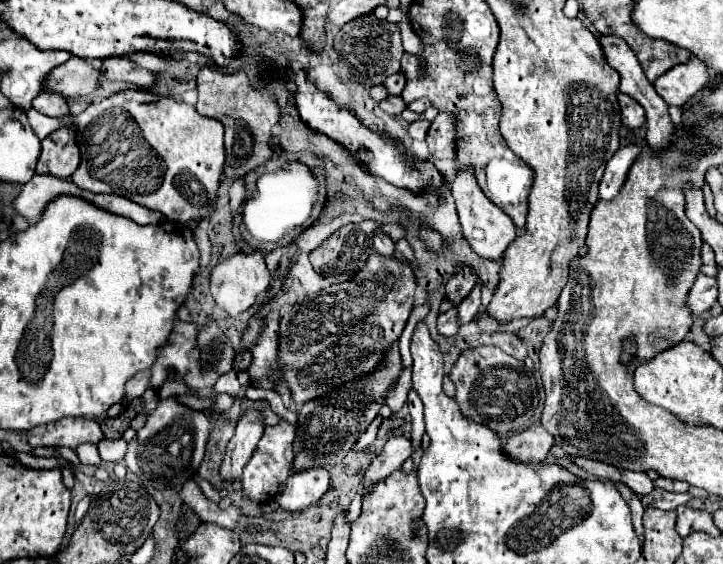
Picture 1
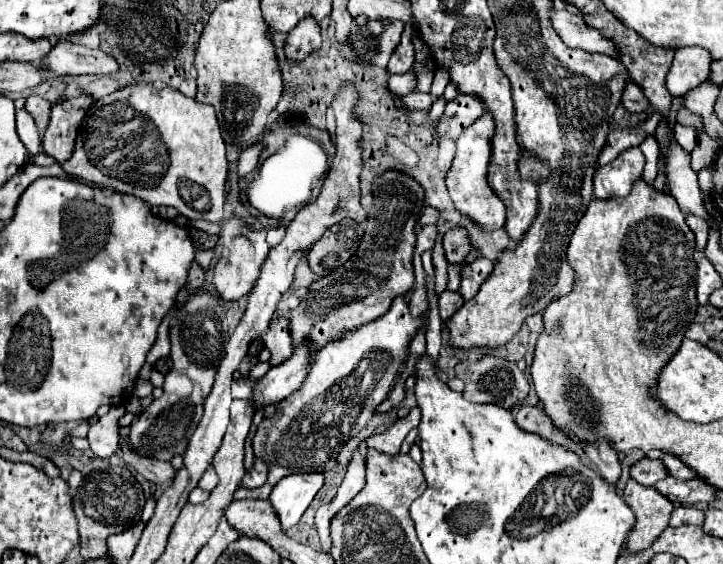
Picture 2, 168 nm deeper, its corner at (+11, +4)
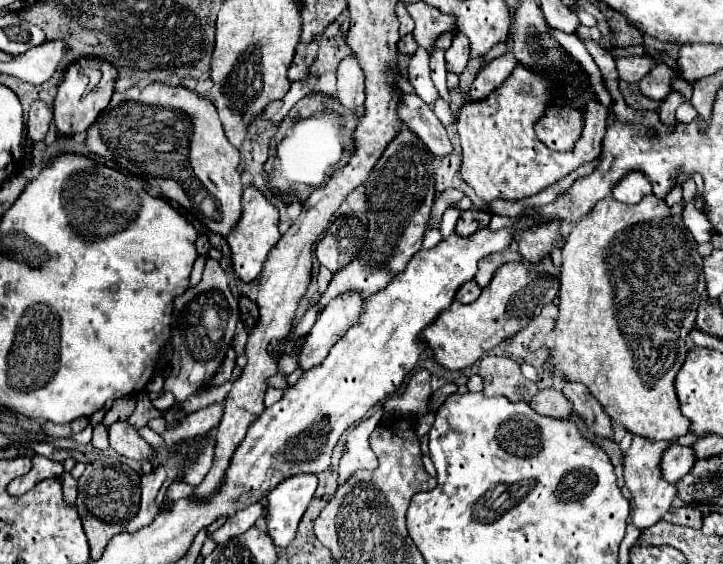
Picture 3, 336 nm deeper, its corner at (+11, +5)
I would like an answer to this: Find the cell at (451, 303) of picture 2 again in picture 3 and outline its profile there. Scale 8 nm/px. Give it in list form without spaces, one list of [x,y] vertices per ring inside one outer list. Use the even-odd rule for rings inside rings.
[[[472,280],[472,282],[466,282],[464,286],[460,286],[460,290],[456,292],[456,298],[454,300],[460,302],[460,304],[470,304],[470,302],[474,302],[478,298],[478,294],[480,294],[480,288]]]

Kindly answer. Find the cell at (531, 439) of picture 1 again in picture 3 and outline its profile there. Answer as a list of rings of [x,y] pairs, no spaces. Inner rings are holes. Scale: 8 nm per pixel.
[[[558,388],[540,390],[528,404],[538,414],[544,414],[544,416],[550,416],[550,418],[570,418],[572,406]]]

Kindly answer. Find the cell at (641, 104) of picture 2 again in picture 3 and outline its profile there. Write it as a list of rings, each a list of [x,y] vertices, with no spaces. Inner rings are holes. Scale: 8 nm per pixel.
[[[658,64],[656,68],[652,68],[640,82],[638,82],[638,90],[642,96],[652,98],[652,100],[662,100],[664,96],[668,96],[670,90],[670,80],[674,78],[674,70],[670,70],[666,64]]]

